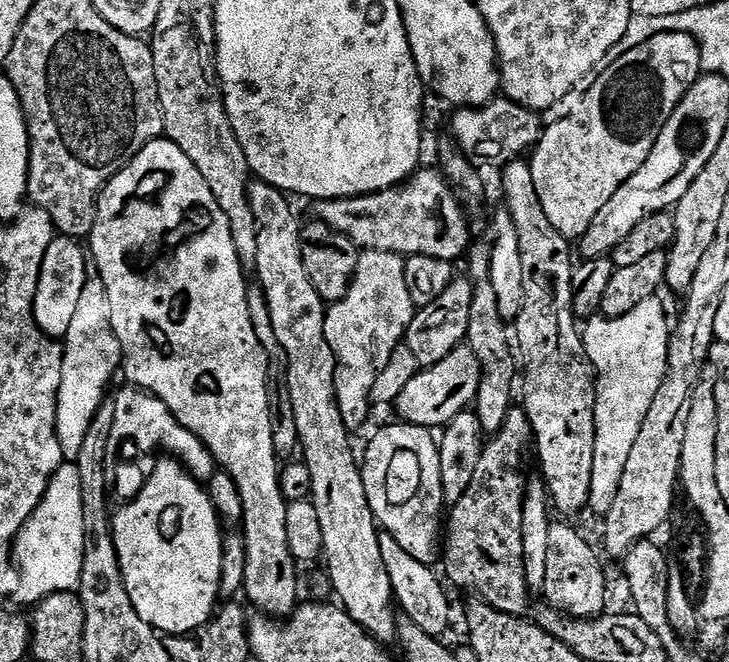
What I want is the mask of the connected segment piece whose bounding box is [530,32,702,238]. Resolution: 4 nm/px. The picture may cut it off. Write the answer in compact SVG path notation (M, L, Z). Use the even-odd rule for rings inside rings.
M685 32L658 34L624 52L590 90L582 93L578 106L566 118L543 129L530 163L542 210L546 210L554 230L569 238L588 232L594 214L650 158L662 126L701 75L697 40Z

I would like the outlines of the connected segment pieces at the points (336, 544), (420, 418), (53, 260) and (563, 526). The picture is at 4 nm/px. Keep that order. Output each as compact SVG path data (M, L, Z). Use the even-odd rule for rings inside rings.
M263 182L249 183L248 197L254 210L254 218L258 222L258 258L254 275L260 279L257 280L258 287L264 291L264 297L270 306L270 318L274 318L274 334L278 334L278 342L282 342L282 350L286 350L288 359L286 382L290 386L290 398L294 402L294 422L298 422L302 463L310 470L312 482L310 499L318 510L318 518L321 519L323 559L328 560L326 575L331 578L335 599L339 601L344 611L361 624L369 636L388 646L391 645L391 640L393 643L398 636L398 612L394 607L390 574L386 574L386 562L382 562L381 529L377 525L376 515L370 510L370 502L366 498L366 486L362 482L360 473L362 464L357 453L356 456L352 453L353 437L342 422L342 414L338 410L336 359L330 350L330 342L326 342L324 325L326 305L318 290L310 286L310 278L302 262L300 245L302 224L301 221L296 221L296 216L288 205L289 197L274 186Z
M456 348L442 362L429 368L420 368L402 394L398 394L394 405L399 419L419 428L440 430L447 426L460 412L465 411L479 394L480 364L470 348Z
M57 235L50 242L50 250L46 250L46 258L42 262L32 313L42 331L53 338L62 338L70 330L70 321L78 311L78 302L86 286L86 270L90 260L85 245L83 248L80 244L83 243L77 237Z
M553 521L546 554L546 582L542 589L551 607L576 619L595 619L606 609L605 565L595 550L567 521Z

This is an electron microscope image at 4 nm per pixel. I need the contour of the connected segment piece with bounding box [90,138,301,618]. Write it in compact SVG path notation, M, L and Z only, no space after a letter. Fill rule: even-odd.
M167 138L151 140L142 151L127 164L121 172L114 174L112 180L100 191L100 201L96 203L96 221L90 237L90 260L98 266L98 274L104 283L106 298L110 298L110 322L114 334L120 343L123 375L128 375L129 385L142 388L152 396L157 396L186 430L190 430L210 450L217 465L223 471L228 472L242 498L242 510L244 518L242 529L244 537L242 543L246 550L248 565L246 566L246 578L244 579L243 595L248 596L247 603L253 604L265 616L273 618L287 618L296 611L300 596L300 572L294 554L290 548L290 534L286 524L286 514L289 503L284 499L280 489L281 461L276 455L274 446L274 430L272 429L272 410L274 407L274 392L268 388L268 376L270 377L270 365L268 356L262 350L258 342L258 334L254 334L254 322L250 322L250 306L248 305L249 281L244 281L245 268L240 265L238 250L234 246L234 234L230 234L230 222L226 214L222 214L222 206L210 194L210 186L206 186L206 178L198 174L198 166L174 146L174 142Z

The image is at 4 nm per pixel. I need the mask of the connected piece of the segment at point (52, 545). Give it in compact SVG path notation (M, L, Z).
M65 462L55 472L42 502L29 518L14 545L14 559L20 569L18 600L24 604L39 605L47 596L59 592L76 592L82 578L82 563L85 561L85 507L82 506L81 474L74 462Z

